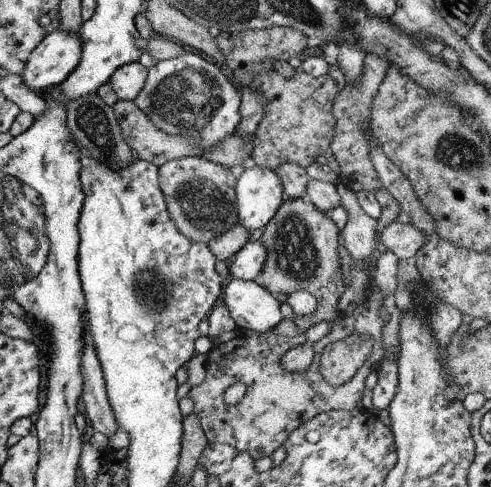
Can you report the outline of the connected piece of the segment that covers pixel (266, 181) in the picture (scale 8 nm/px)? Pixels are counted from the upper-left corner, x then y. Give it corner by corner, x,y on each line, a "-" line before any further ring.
247,164
234,190
238,224
250,232
264,227
284,200
281,178
260,165

